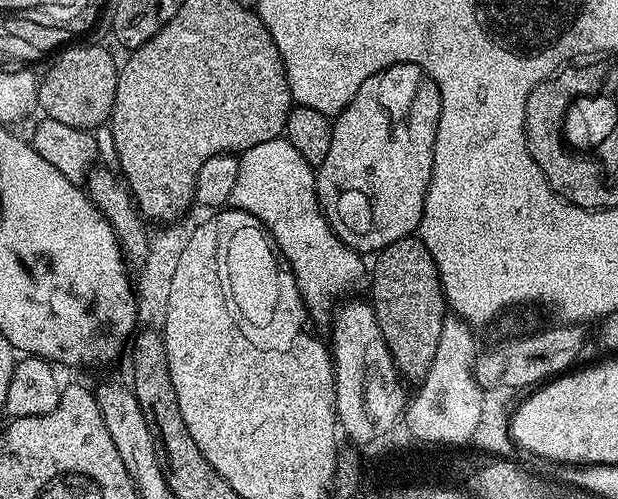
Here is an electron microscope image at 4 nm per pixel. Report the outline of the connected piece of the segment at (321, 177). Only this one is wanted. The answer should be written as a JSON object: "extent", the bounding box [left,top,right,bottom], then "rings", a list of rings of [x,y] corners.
{"extent":[316,64,442,254],"rings":[[[393,64],[392,67],[380,70],[376,74],[372,74],[372,78],[364,81],[360,86],[360,90],[356,90],[352,102],[348,102],[348,106],[344,106],[344,110],[333,117],[332,146],[328,149],[328,158],[324,158],[324,162],[316,170],[318,201],[322,207],[322,213],[326,216],[326,221],[330,223],[332,231],[349,248],[353,248],[355,252],[359,254],[367,254],[366,252],[377,254],[392,242],[417,233],[418,224],[422,220],[426,191],[430,185],[430,175],[434,169],[434,143],[438,135],[440,135],[438,119],[441,113],[442,99],[440,98],[440,90],[433,78],[423,68],[415,64]]]}

